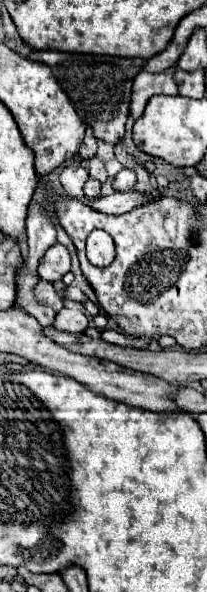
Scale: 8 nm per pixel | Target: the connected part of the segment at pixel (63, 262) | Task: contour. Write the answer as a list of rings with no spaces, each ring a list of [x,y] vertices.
[[[54,244],[46,254],[44,258],[40,260],[40,266],[38,266],[38,276],[46,282],[56,282],[56,280],[62,280],[62,276],[70,272],[70,254],[68,254],[68,248],[62,246],[62,244]]]

